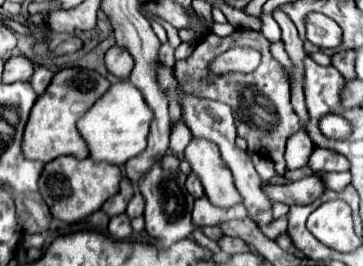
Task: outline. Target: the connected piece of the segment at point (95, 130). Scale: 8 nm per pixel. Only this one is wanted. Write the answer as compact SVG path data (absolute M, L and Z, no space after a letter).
M119 81L77 121L77 129L89 145L95 161L107 161L113 165L125 165L131 157L139 155L147 147L147 137L153 121L153 111L145 103L141 91L129 81Z

